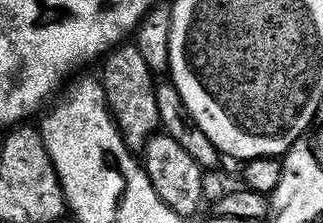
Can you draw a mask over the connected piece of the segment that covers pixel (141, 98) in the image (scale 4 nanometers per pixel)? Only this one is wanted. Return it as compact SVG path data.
M126 42L114 49L105 57L107 76L104 76L106 86L106 99L110 102L110 111L122 130L122 136L131 150L145 149L146 143L159 131L162 119L160 118L160 106L158 105L158 89L156 87L155 73L150 71L148 62L144 62L144 54L133 43Z

